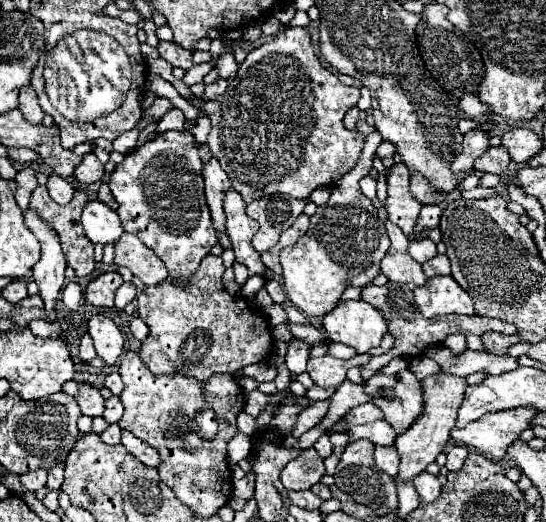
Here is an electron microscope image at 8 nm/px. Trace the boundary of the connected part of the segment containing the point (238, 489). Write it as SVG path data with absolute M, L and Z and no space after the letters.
M247 474L245 478L241 478L241 480L235 480L233 482L233 496L237 496L237 498L243 498L243 500L249 500L249 498L253 498L253 480L255 480L255 476L253 474Z

